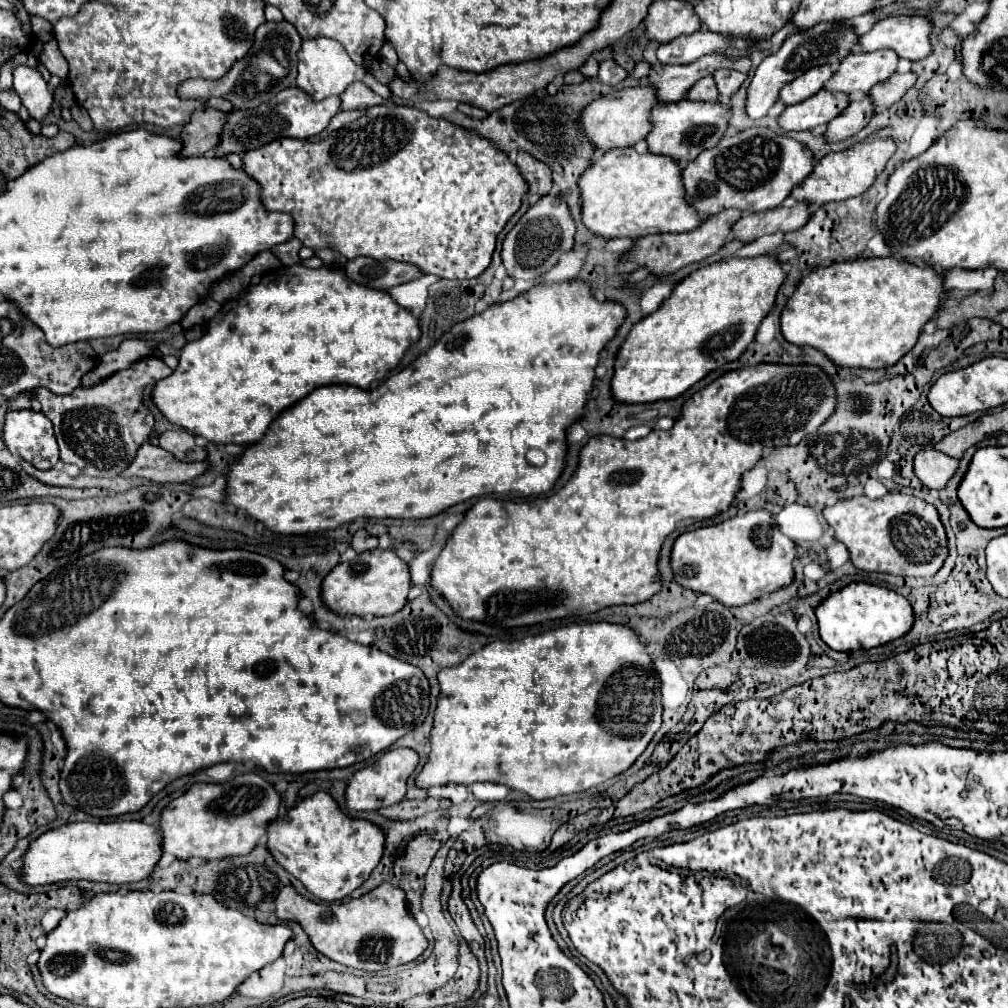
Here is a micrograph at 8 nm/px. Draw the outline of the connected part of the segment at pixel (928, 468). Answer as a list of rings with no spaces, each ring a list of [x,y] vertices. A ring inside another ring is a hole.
[[[924,449],[914,459],[916,477],[930,489],[942,489],[958,471],[960,461],[936,449]]]

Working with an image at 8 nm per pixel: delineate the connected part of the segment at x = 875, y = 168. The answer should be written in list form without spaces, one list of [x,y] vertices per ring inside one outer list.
[[[878,135],[872,141],[860,141],[850,149],[844,149],[840,153],[824,155],[814,171],[792,189],[790,197],[796,201],[808,201],[808,203],[830,203],[830,201],[844,201],[850,197],[858,197],[860,193],[866,193],[868,187],[874,183],[876,175],[880,175],[888,163],[888,159],[896,153],[896,143],[888,135]]]

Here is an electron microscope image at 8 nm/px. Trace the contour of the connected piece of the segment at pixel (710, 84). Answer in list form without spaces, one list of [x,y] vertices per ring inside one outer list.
[[[704,77],[700,79],[686,95],[686,99],[690,101],[716,101],[718,99],[718,89],[716,89],[716,83],[712,81],[712,77]]]

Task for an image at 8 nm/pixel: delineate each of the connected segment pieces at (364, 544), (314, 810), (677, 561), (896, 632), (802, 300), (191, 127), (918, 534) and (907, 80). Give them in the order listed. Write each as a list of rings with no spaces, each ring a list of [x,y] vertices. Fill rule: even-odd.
[[[364,529],[356,531],[356,535],[352,537],[352,549],[356,553],[362,553],[362,551],[368,551],[368,549],[374,549],[374,547],[378,547],[378,539],[372,537],[370,533],[366,533]]]
[[[318,791],[268,825],[268,849],[312,895],[322,901],[338,901],[358,889],[380,863],[386,833],[372,821],[342,813],[330,793]]]
[[[762,509],[682,533],[672,547],[672,571],[680,585],[736,607],[790,585],[794,581],[792,563],[796,557],[796,543],[778,529],[774,515]]]
[[[852,583],[842,591],[832,593],[816,609],[816,617],[822,641],[830,649],[842,653],[858,649],[874,649],[890,641],[896,641],[908,635],[916,621],[912,605],[902,595],[868,583]]]
[[[860,257],[854,261],[834,263],[830,267],[818,267],[802,277],[798,289],[788,299],[780,317],[782,335],[794,345],[816,347],[840,367],[890,367],[916,345],[922,327],[932,321],[940,309],[944,293],[944,273],[934,271],[934,267],[928,265],[920,267],[896,257]]]
[[[204,107],[204,109],[196,109],[196,113],[192,113],[190,123],[184,127],[180,141],[184,145],[182,149],[182,157],[198,157],[204,155],[206,151],[214,149],[216,145],[220,145],[220,133],[224,131],[224,123],[226,123],[228,113]]]
[[[888,493],[880,499],[868,499],[864,495],[842,499],[836,505],[826,507],[824,517],[830,523],[830,527],[836,531],[836,539],[848,547],[850,561],[862,571],[892,573],[902,577],[934,577],[942,569],[948,557],[948,535],[936,507],[916,495]]]
[[[908,71],[908,73],[894,73],[888,81],[882,81],[878,85],[874,85],[870,89],[870,97],[872,97],[876,109],[878,107],[890,107],[896,101],[900,101],[906,95],[906,91],[910,87],[914,87],[916,79],[918,79],[916,73]]]

